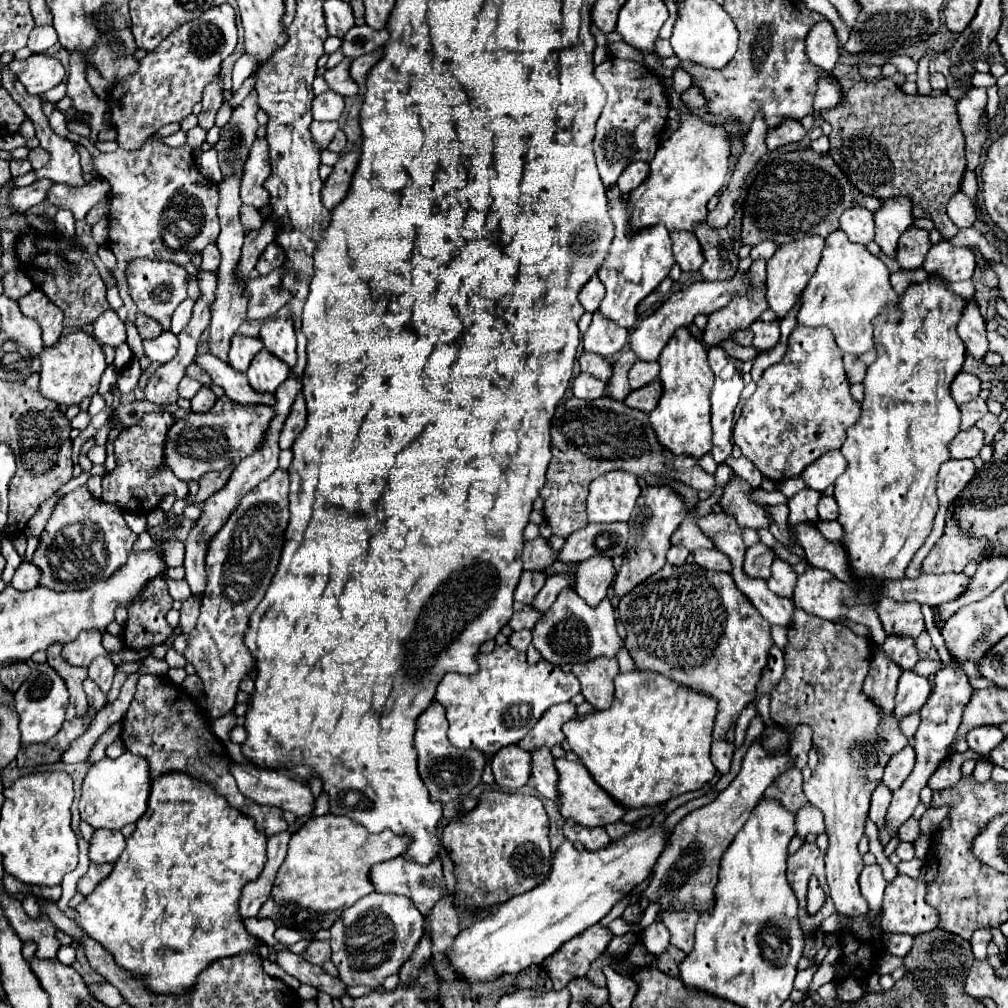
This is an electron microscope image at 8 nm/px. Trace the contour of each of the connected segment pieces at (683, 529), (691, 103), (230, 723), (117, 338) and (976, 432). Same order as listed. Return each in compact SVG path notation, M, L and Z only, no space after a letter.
M689 515L679 525L679 529L673 533L671 543L673 545L685 545L689 551L695 551L697 547L705 547L705 549L713 547L713 543L699 531L699 527L695 525L695 521Z
M689 87L683 95L683 103L689 107L689 109L693 109L693 107L703 107L705 105L705 97L701 95L701 91L699 91L699 87Z
M229 713L229 715L219 717L219 719L209 719L209 725L211 725L211 731L213 731L221 741L227 741L227 739L229 739L229 731L235 727L235 715Z
M107 309L103 315L99 315L97 321L93 323L93 329L95 339L103 345L119 347L121 343L125 343L125 325L113 309Z
M973 425L971 429L961 431L949 443L949 451L953 459L973 459L979 455L983 445L985 445L985 433Z

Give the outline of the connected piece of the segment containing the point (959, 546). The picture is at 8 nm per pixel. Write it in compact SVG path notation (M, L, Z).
M953 501L949 505L945 531L931 549L931 553L925 557L921 573L961 573L969 561L981 561L987 553L987 539L977 539L961 533L959 519L953 513L955 507L961 507L961 501Z

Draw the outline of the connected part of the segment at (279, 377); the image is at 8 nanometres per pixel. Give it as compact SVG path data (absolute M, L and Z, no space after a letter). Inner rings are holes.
M261 349L247 369L251 387L261 393L275 393L275 389L289 377L289 373L291 369L283 365L283 361L279 361L277 357L271 357L267 349Z

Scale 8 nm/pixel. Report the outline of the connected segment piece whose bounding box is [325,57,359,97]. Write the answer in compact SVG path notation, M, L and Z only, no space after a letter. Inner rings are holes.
M345 57L337 67L329 69L325 73L325 81L329 83L329 87L343 95L343 97L351 97L351 95L357 95L359 87L355 85L355 81L351 81L351 75L349 75L349 65L351 65L353 57Z

